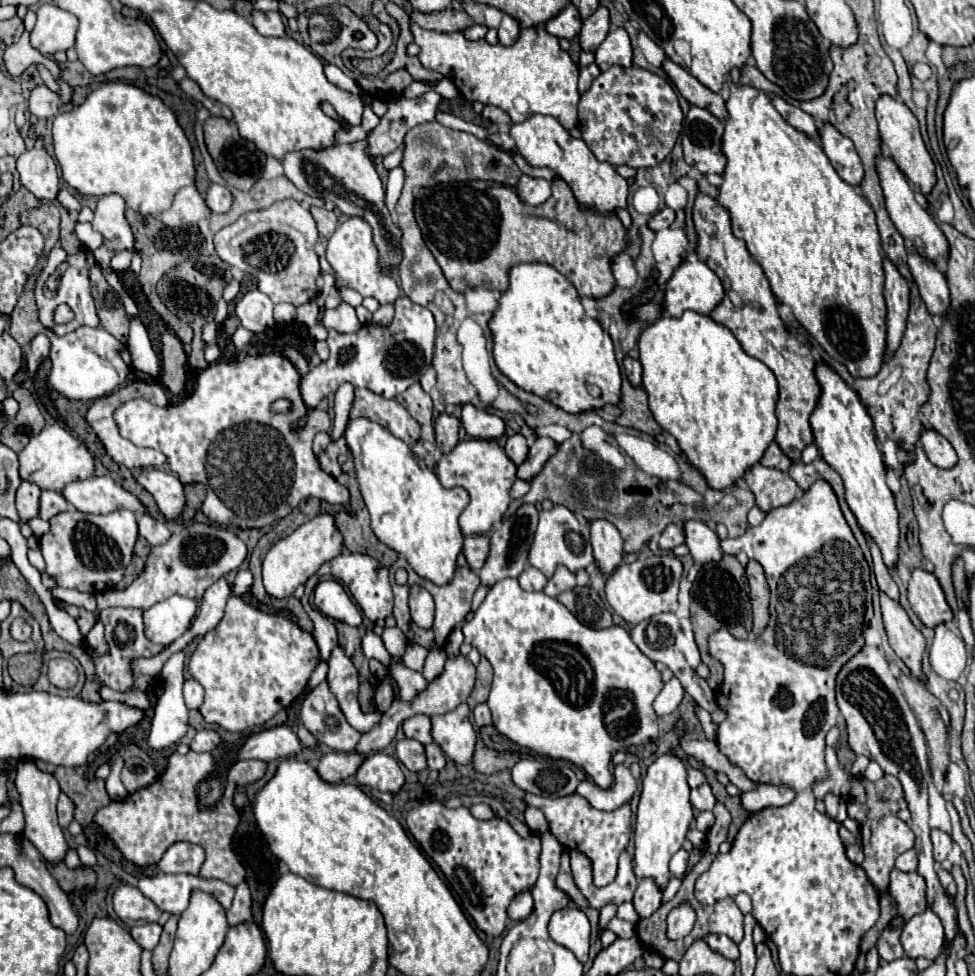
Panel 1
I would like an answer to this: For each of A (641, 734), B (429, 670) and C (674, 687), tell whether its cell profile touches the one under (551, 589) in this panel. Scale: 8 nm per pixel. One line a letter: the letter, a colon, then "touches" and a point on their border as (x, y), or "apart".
A: touches (548, 595)
B: apart
C: apart

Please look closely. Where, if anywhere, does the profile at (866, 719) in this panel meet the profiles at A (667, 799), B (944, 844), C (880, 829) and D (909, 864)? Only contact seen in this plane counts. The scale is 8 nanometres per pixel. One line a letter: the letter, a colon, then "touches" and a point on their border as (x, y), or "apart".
A: apart
B: touches (932, 847)
C: touches (900, 786)
D: touches (917, 858)

